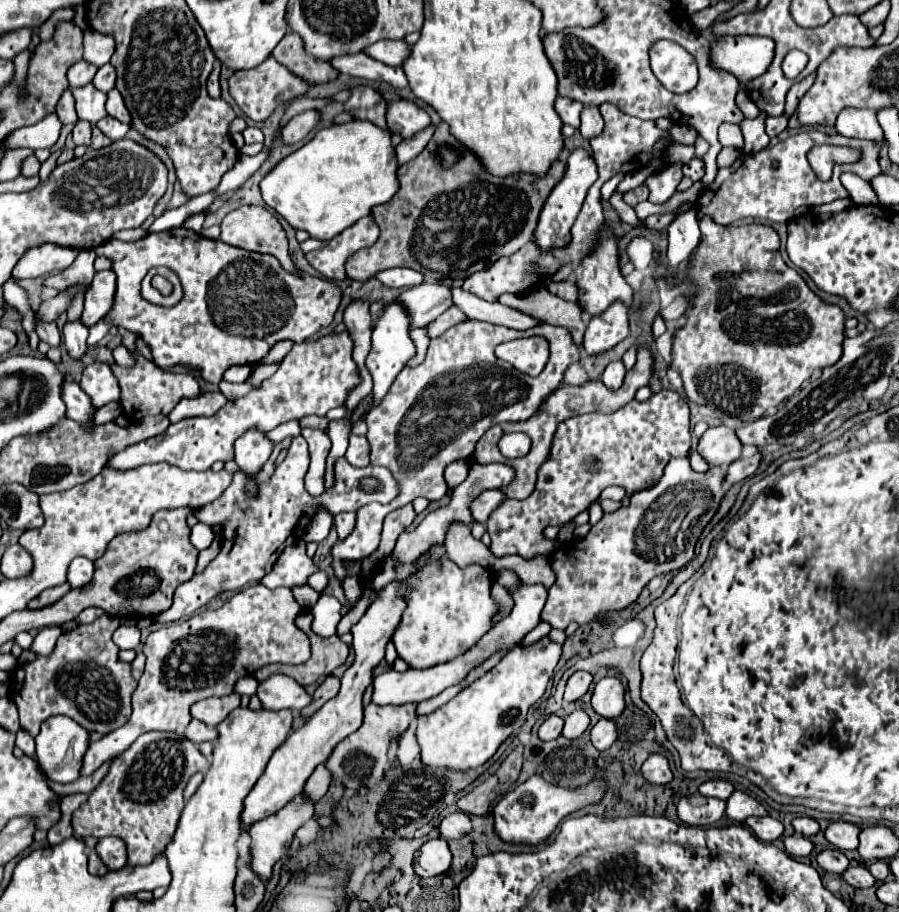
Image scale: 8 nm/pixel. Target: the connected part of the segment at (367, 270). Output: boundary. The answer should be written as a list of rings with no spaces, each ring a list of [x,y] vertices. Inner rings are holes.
[[[439,122],[435,126],[435,134],[425,146],[425,150],[413,158],[413,162],[407,162],[399,166],[397,170],[397,180],[399,180],[399,190],[397,194],[371,210],[373,220],[381,228],[379,240],[369,248],[369,250],[359,250],[357,254],[349,256],[349,262],[345,264],[347,278],[351,280],[371,280],[375,278],[381,270],[395,268],[395,266],[407,266],[419,272],[427,272],[419,262],[419,252],[427,254],[427,246],[437,238],[437,278],[467,278],[477,270],[483,270],[491,266],[499,256],[509,256],[517,252],[521,246],[525,246],[529,240],[533,240],[533,232],[539,220],[539,214],[543,210],[543,204],[555,184],[563,178],[565,164],[561,160],[553,162],[545,178],[535,178],[529,174],[521,176],[507,176],[507,178],[495,178],[487,174],[481,166],[481,162],[467,150],[463,148],[449,132],[449,126],[445,122]]]

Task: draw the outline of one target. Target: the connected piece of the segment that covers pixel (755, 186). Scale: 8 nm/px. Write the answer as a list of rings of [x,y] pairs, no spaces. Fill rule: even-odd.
[[[815,130],[815,132],[803,132],[791,136],[785,142],[779,142],[773,148],[765,148],[755,154],[741,154],[739,160],[719,176],[719,180],[715,180],[709,188],[703,190],[703,194],[697,200],[699,206],[697,216],[701,218],[703,214],[709,214],[719,224],[731,224],[745,216],[765,218],[771,222],[789,222],[793,218],[795,208],[799,206],[819,206],[819,204],[833,202],[833,198],[847,198],[847,190],[841,186],[839,179],[843,172],[853,172],[863,180],[871,180],[873,176],[881,174],[877,162],[879,148],[881,148],[879,142],[845,138],[841,134],[829,136]],[[821,144],[855,148],[861,152],[861,158],[852,164],[836,164],[832,170],[831,180],[819,180],[807,160],[807,154],[811,148]]]

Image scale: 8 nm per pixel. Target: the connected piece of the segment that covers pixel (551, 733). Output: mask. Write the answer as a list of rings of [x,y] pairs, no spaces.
[[[549,716],[543,724],[541,724],[541,728],[539,728],[539,738],[541,740],[555,740],[555,738],[559,738],[561,736],[561,730],[563,730],[563,718],[559,718],[559,716]]]

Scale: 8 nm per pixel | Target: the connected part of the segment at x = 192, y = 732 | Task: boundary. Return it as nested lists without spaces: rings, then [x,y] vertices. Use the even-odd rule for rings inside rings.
[[[191,720],[191,724],[185,728],[185,738],[189,738],[193,744],[201,744],[201,742],[211,742],[215,744],[217,742],[217,732],[209,726],[205,726],[203,722],[199,720]]]

